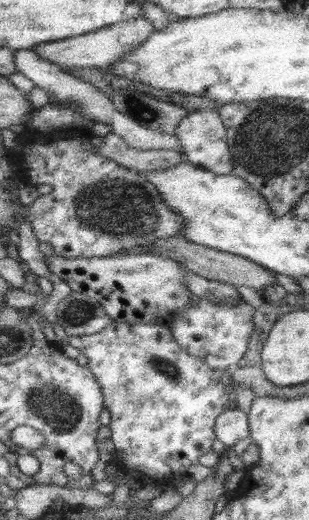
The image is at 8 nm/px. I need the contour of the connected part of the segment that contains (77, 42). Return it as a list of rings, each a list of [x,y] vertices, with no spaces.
[[[142,16],[101,28],[100,31],[90,32],[88,35],[37,44],[32,49],[39,54],[40,58],[52,62],[64,70],[66,68],[70,68],[70,70],[72,68],[88,68],[88,66],[110,68],[116,61],[135,51],[135,48],[150,38],[154,31],[154,24]]]

